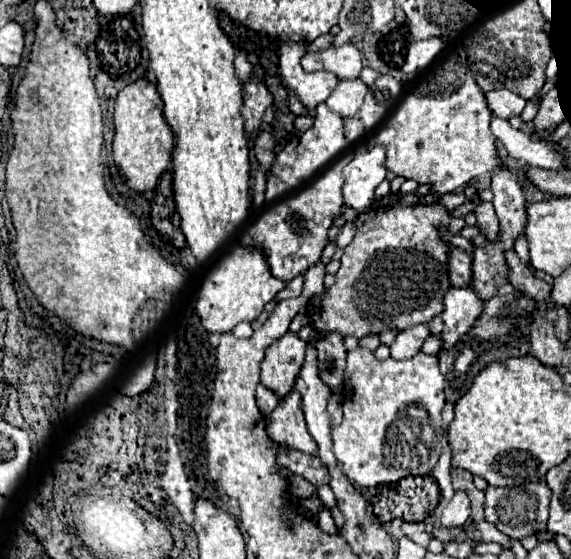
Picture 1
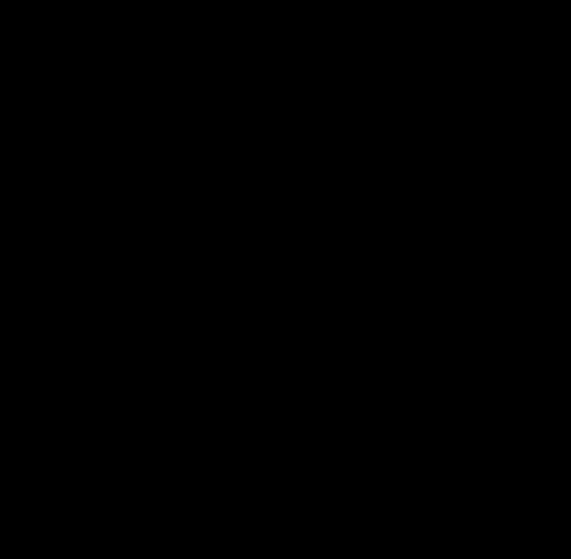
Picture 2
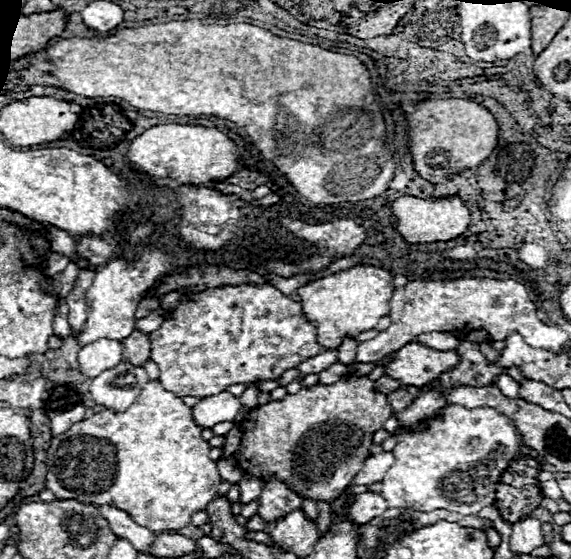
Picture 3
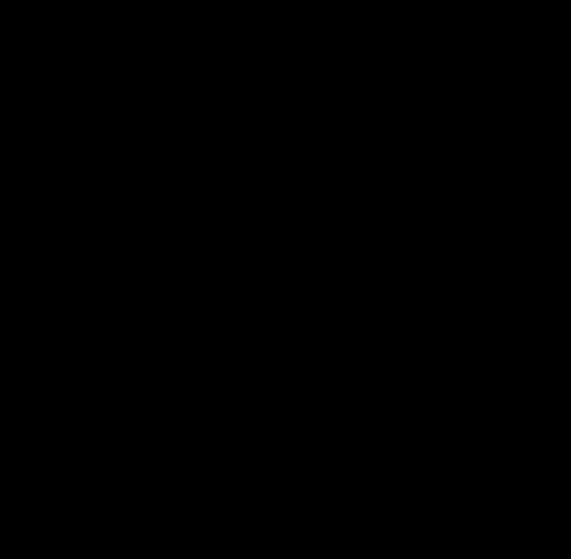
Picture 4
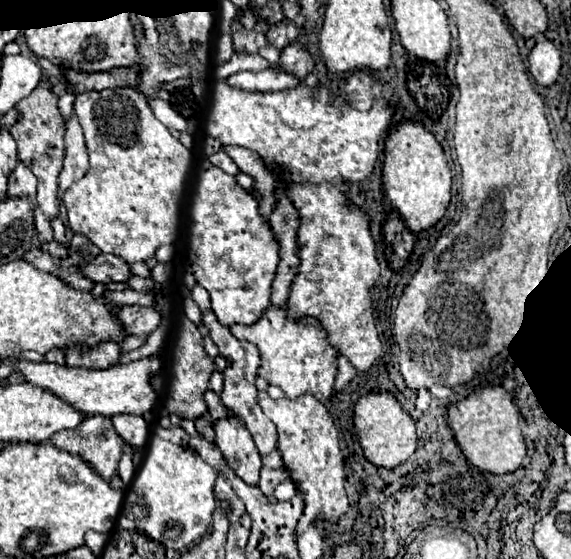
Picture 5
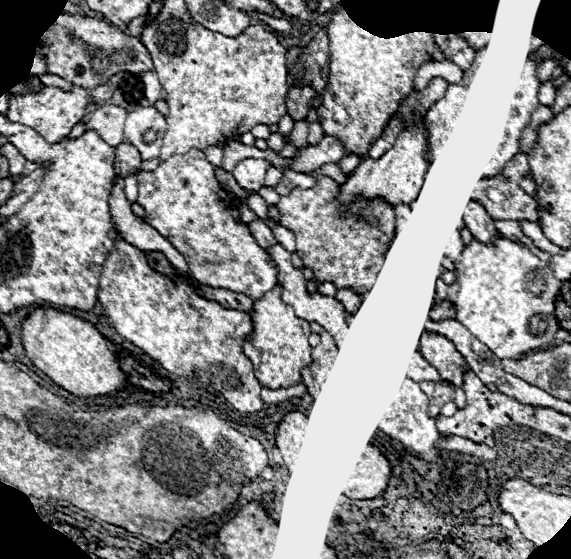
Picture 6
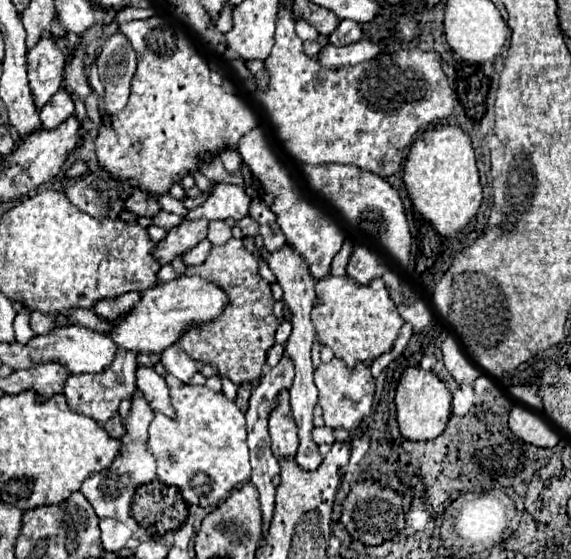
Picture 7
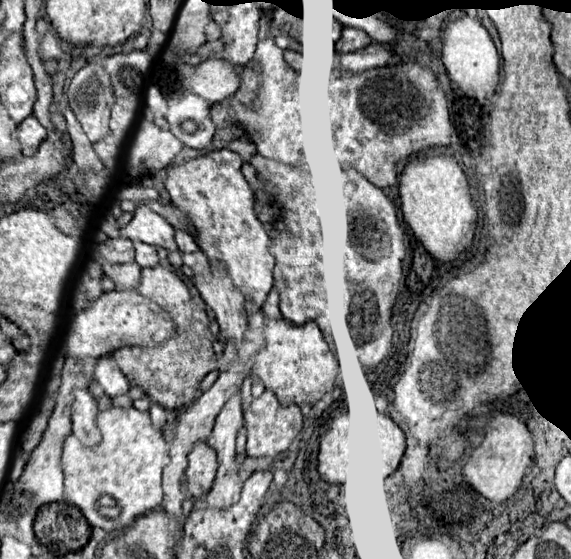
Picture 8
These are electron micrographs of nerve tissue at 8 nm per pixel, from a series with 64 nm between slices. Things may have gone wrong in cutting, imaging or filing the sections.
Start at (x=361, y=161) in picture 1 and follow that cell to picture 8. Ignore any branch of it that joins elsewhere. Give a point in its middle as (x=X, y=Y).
(x=149, y=227)

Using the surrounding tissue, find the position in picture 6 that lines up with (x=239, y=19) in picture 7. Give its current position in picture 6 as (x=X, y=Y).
(x=58, y=103)

